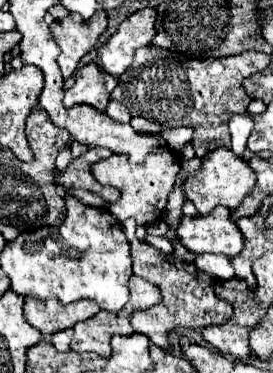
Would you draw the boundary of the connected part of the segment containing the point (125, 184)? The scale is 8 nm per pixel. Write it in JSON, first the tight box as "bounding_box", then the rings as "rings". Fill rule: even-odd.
{"bounding_box":[91,148,181,226],"rings":[[[157,148],[157,152],[149,154],[143,164],[131,164],[129,156],[113,154],[105,160],[99,160],[91,168],[97,182],[111,184],[121,192],[119,200],[111,204],[109,212],[113,212],[117,216],[117,220],[121,220],[121,222],[125,218],[135,218],[135,222],[139,226],[153,224],[155,220],[159,220],[163,216],[163,210],[167,206],[167,196],[173,190],[179,170],[181,170],[181,158],[179,158],[179,154],[171,152],[169,148]]]}

